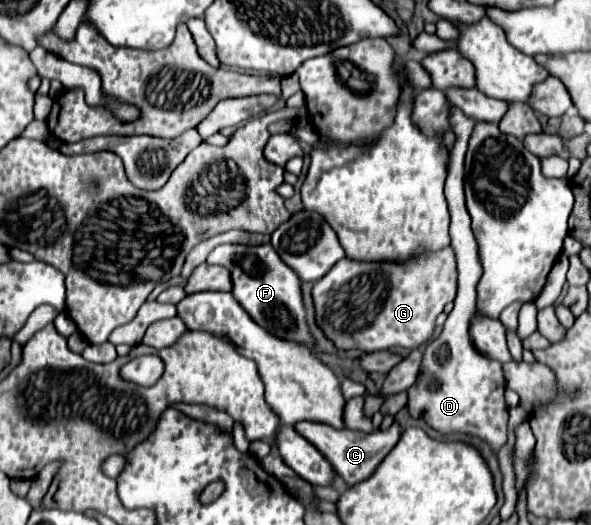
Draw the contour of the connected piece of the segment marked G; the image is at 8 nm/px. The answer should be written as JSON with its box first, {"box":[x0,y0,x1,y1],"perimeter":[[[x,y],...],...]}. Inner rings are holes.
{"box":[312,247,456,353],"perimeter":[[[452,247],[438,253],[426,253],[406,263],[360,263],[352,259],[340,259],[322,279],[312,287],[314,315],[318,327],[324,331],[338,349],[360,349],[366,353],[382,351],[390,347],[416,349],[430,341],[434,331],[434,319],[444,311],[444,305],[456,297],[456,259]]]}

